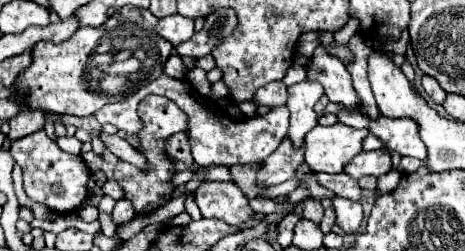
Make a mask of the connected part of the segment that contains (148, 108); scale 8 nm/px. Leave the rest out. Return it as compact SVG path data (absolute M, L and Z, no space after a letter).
M148 95L146 99L142 99L138 105L138 117L142 119L142 129L136 135L138 137L136 149L138 149L138 153L142 153L146 157L148 167L144 171L140 171L138 167L128 165L118 159L118 163L114 167L114 179L124 189L124 199L128 199L132 203L136 215L148 215L148 213L156 211L158 207L166 205L170 201L170 197L174 195L172 177L174 177L176 169L174 169L174 163L166 155L164 143L174 133L188 131L188 117L178 109L176 103L172 103L170 99L160 97L160 95Z

